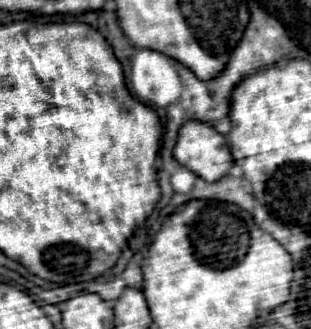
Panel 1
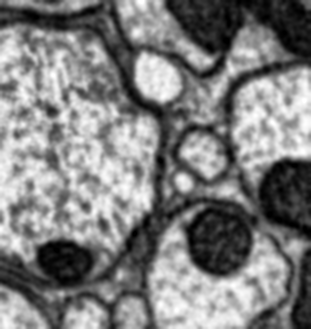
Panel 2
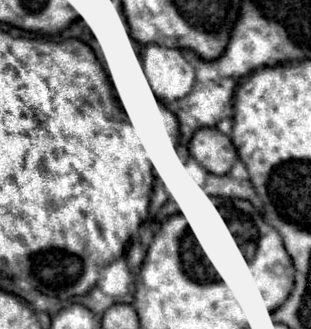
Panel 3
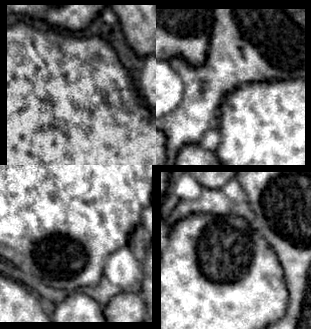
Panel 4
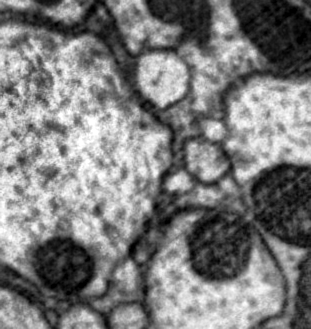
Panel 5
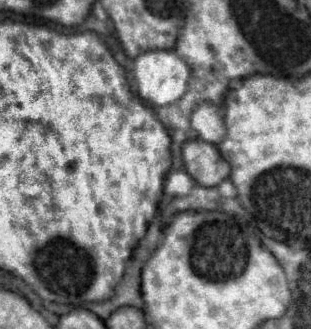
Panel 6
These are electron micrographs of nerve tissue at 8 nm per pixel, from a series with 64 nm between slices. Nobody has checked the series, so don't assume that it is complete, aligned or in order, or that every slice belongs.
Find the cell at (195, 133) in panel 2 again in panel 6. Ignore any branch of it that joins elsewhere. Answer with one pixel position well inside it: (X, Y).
(203, 162)

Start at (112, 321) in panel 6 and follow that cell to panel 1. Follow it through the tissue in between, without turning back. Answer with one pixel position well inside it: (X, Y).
(132, 316)

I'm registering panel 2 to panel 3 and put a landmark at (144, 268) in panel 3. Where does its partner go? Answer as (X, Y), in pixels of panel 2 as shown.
(154, 261)

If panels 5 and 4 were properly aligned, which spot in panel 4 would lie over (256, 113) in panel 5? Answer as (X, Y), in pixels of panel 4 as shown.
(250, 122)

